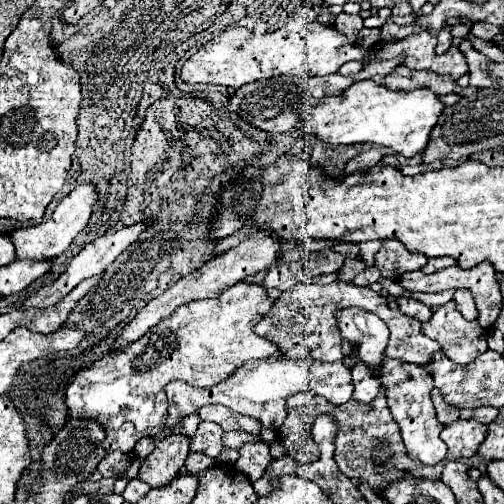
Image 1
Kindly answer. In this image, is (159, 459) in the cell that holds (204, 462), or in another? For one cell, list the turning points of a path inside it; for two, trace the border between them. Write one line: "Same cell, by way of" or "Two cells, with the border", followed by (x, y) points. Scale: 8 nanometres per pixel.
Two cells, with the border (185, 466), (186, 458), (188, 458), (189, 456), (189, 451)

